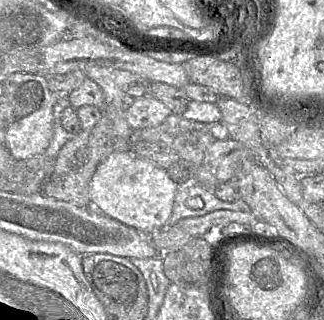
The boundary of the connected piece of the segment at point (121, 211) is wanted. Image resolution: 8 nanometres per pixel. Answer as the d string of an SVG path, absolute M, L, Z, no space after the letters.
M131 150L114 152L98 165L92 177L90 203L106 216L143 234L149 234L164 227L170 218L178 187L179 185L169 177L167 171L153 162L138 157Z

